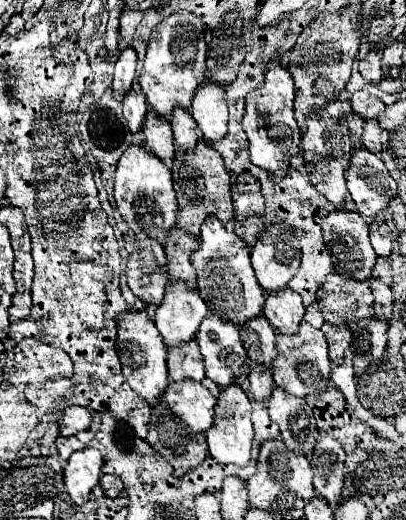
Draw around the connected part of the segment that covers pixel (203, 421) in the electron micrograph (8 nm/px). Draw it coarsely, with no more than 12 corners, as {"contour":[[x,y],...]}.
{"contour":[[191,379],[169,383],[163,399],[189,425],[211,429],[215,397]]}

